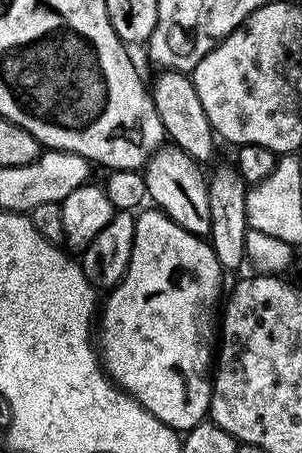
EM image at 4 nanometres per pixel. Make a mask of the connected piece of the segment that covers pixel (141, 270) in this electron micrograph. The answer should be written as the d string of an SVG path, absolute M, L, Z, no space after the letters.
M156 208L148 209L149 210L142 209L140 213L136 215L137 223L135 224L135 240L133 241L133 247L131 248L131 260L127 264L127 272L123 276L123 280L121 281L121 283L119 283L118 286L114 286L112 290L108 291L106 298L109 299L107 299L106 302L104 299L103 305L100 307L99 310L99 357L105 367L106 374L108 374L109 377L112 378L113 381L116 382L117 385L120 386L121 389L124 390L130 398L135 399L136 402L144 408L144 410L146 410L147 412L151 412L156 418L160 420L160 422L162 422L163 424L167 424L170 428L172 428L172 430L176 430L178 432L188 432L201 422L206 421L209 412L211 371L214 369L215 366L215 343L218 341L219 338L219 307L222 305L223 302L223 290L221 294L221 277L223 277L223 271L221 265L219 264L219 260L215 256L213 247L209 245L208 241L206 241L204 237L192 234L191 232L187 232L183 228L179 228L179 224L175 224L174 222L172 222L171 219L168 218L166 214L161 213L160 210Z

